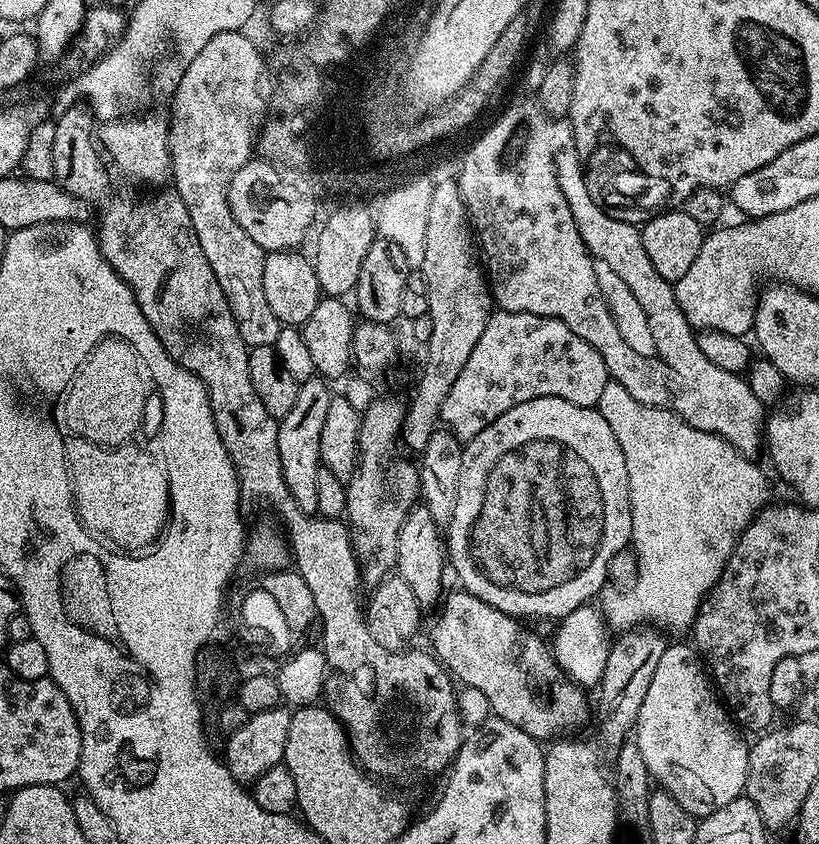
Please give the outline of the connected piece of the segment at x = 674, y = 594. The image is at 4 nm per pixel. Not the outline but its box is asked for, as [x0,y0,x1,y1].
[598,383,769,630]

